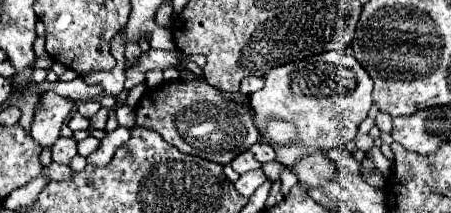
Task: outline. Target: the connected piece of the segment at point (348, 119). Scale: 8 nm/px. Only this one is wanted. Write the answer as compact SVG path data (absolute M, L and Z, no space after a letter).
M327 51L321 55L305 57L299 63L285 63L273 67L265 75L265 87L253 93L251 107L257 111L257 119L269 115L293 121L299 127L301 143L295 147L275 147L277 161L285 167L293 165L303 153L315 149L335 149L355 139L359 123L371 109L373 81L353 55L343 51Z

